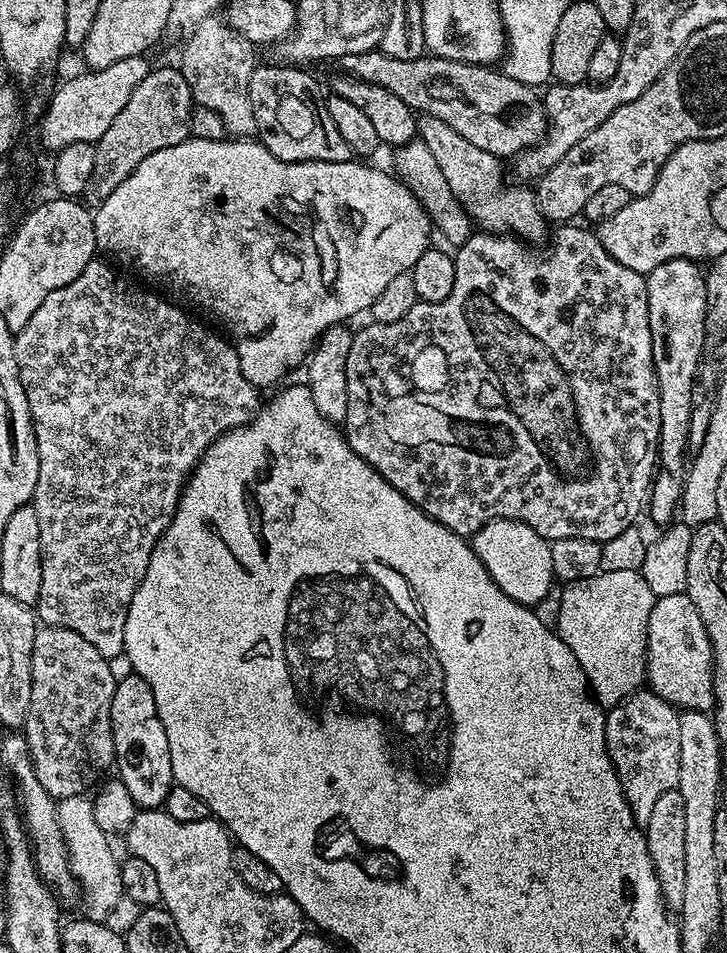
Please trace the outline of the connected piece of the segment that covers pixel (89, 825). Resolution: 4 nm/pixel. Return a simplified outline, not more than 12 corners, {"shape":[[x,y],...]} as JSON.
{"shape":[[93,799],[57,801],[85,915],[105,921],[125,899],[121,861]]}

